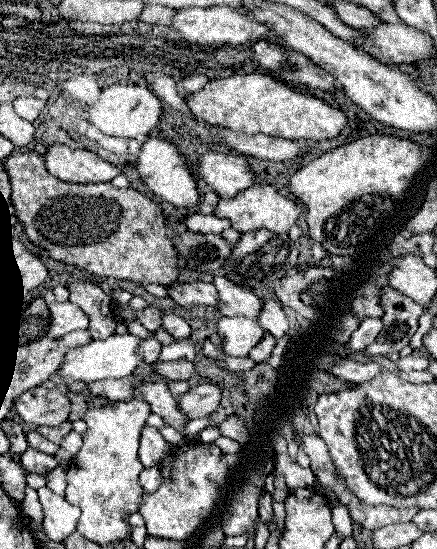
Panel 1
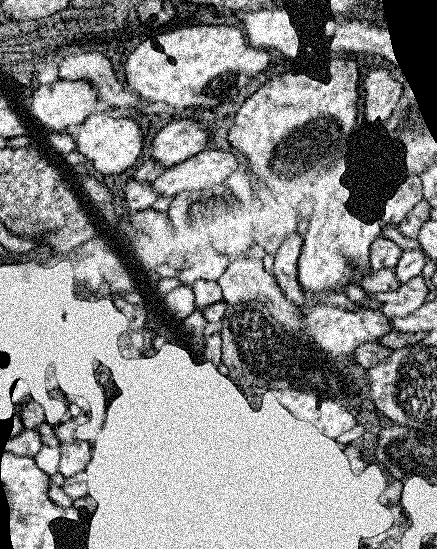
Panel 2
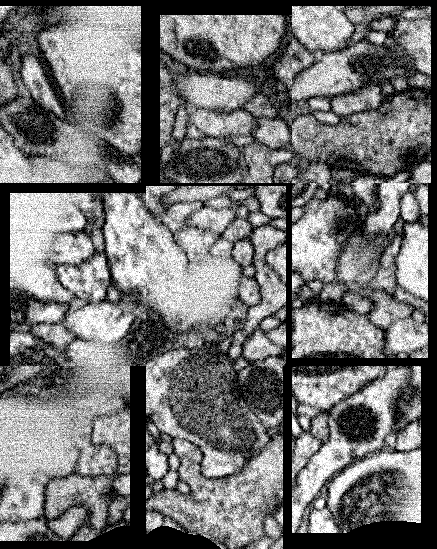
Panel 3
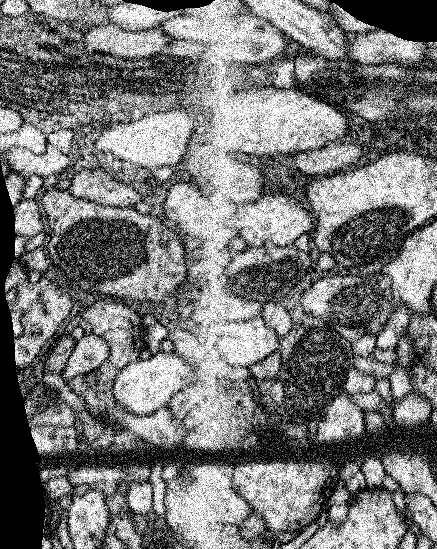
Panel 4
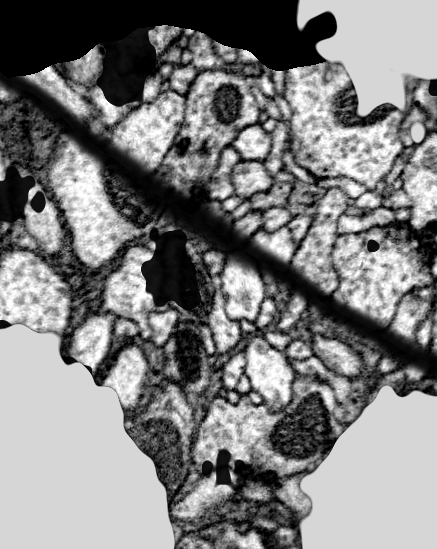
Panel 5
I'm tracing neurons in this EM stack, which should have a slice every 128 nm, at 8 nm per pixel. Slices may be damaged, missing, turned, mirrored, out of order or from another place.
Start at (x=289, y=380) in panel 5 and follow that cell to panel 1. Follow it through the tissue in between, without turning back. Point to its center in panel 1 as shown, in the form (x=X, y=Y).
(x=114, y=358)

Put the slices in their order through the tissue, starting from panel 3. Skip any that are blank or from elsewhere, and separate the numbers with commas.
3, 2, 1, 4, 5

